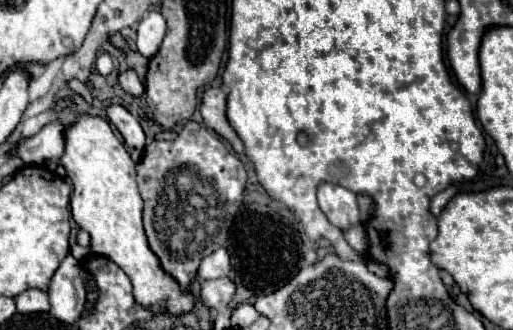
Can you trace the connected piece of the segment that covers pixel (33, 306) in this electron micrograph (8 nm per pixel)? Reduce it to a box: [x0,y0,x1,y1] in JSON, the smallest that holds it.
[16,290,50,314]

